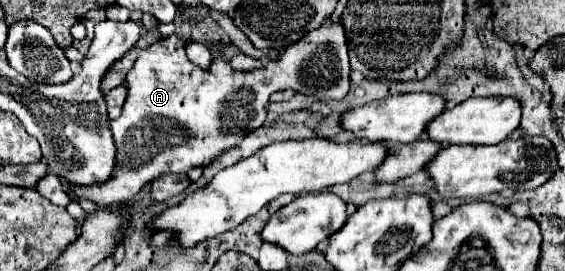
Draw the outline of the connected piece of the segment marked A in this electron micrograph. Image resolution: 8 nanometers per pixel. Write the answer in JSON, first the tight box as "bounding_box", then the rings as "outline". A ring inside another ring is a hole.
{"bounding_box":[69,16,351,208],"outline":[[[327,16],[321,28],[303,36],[303,40],[289,44],[287,48],[279,48],[273,60],[269,60],[263,68],[253,72],[235,72],[229,66],[229,60],[225,60],[225,56],[213,58],[211,68],[203,70],[187,60],[185,46],[175,34],[167,36],[155,42],[151,48],[141,50],[139,58],[135,60],[135,66],[127,72],[125,84],[129,94],[123,106],[123,114],[117,120],[111,120],[113,138],[117,146],[117,168],[113,178],[89,188],[71,184],[69,192],[93,200],[99,208],[123,208],[151,180],[157,180],[163,174],[187,172],[189,168],[203,166],[221,152],[231,150],[251,128],[259,128],[265,122],[265,104],[273,92],[291,88],[299,94],[313,96],[315,100],[341,100],[349,92],[349,72],[351,68],[347,56],[345,28],[341,18],[333,22],[331,16]]]}

